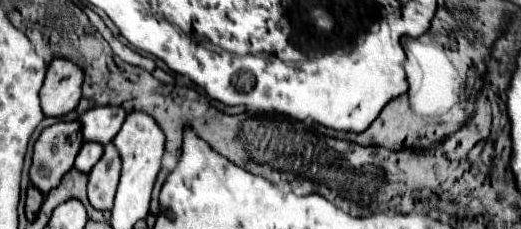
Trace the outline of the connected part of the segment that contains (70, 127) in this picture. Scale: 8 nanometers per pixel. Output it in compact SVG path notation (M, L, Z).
M59 121L47 127L33 145L33 163L29 171L33 187L43 195L55 189L63 175L73 167L73 159L81 145L83 139L77 121Z

